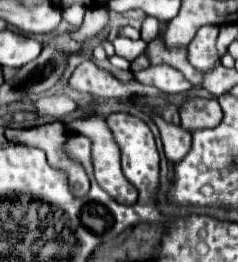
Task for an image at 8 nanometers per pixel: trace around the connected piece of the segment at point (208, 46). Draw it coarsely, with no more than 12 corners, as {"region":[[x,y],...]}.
{"region":[[201,27],[187,61],[211,69],[219,61],[217,27]]}

